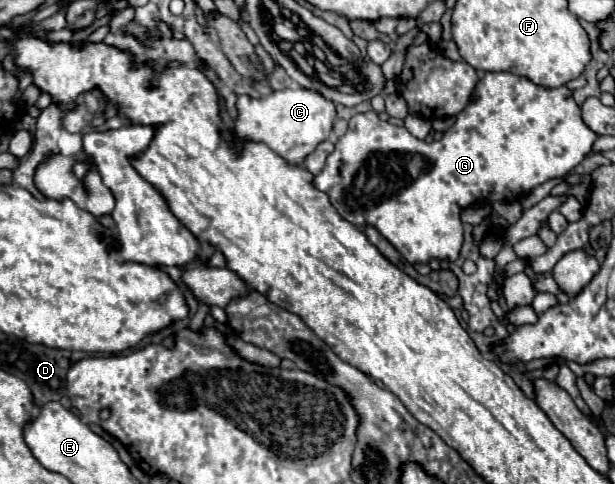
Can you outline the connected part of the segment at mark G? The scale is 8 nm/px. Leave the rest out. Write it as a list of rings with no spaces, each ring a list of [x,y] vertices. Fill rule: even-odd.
[[[484,73],[472,93],[472,99],[468,101],[468,105],[458,113],[458,119],[456,119],[456,125],[452,125],[440,141],[432,141],[432,143],[426,143],[426,141],[420,141],[416,139],[406,127],[396,127],[388,121],[382,121],[378,117],[378,113],[374,111],[368,111],[368,113],[360,113],[360,115],[354,115],[350,119],[350,127],[348,131],[338,139],[336,143],[336,149],[328,155],[326,159],[326,165],[324,169],[314,175],[314,181],[312,185],[320,191],[324,191],[328,197],[330,197],[330,203],[334,205],[334,209],[340,213],[342,219],[346,219],[348,223],[352,223],[354,227],[358,229],[364,229],[364,227],[374,227],[378,229],[386,239],[388,243],[394,245],[394,249],[412,265],[416,263],[430,263],[432,259],[438,259],[438,261],[456,261],[460,257],[460,249],[462,249],[462,241],[464,241],[464,229],[462,229],[462,221],[460,221],[460,211],[470,207],[474,201],[480,201],[480,199],[490,199],[490,197],[496,197],[498,201],[518,201],[520,197],[528,195],[534,187],[542,185],[544,181],[552,179],[552,177],[564,177],[568,175],[592,149],[592,143],[596,139],[596,133],[590,131],[582,117],[580,117],[580,107],[576,105],[574,97],[572,97],[572,91],[568,87],[556,87],[556,89],[548,89],[548,87],[540,87],[540,85],[534,85],[532,81],[524,79],[524,77],[518,77],[518,75],[512,75],[512,73]]]

